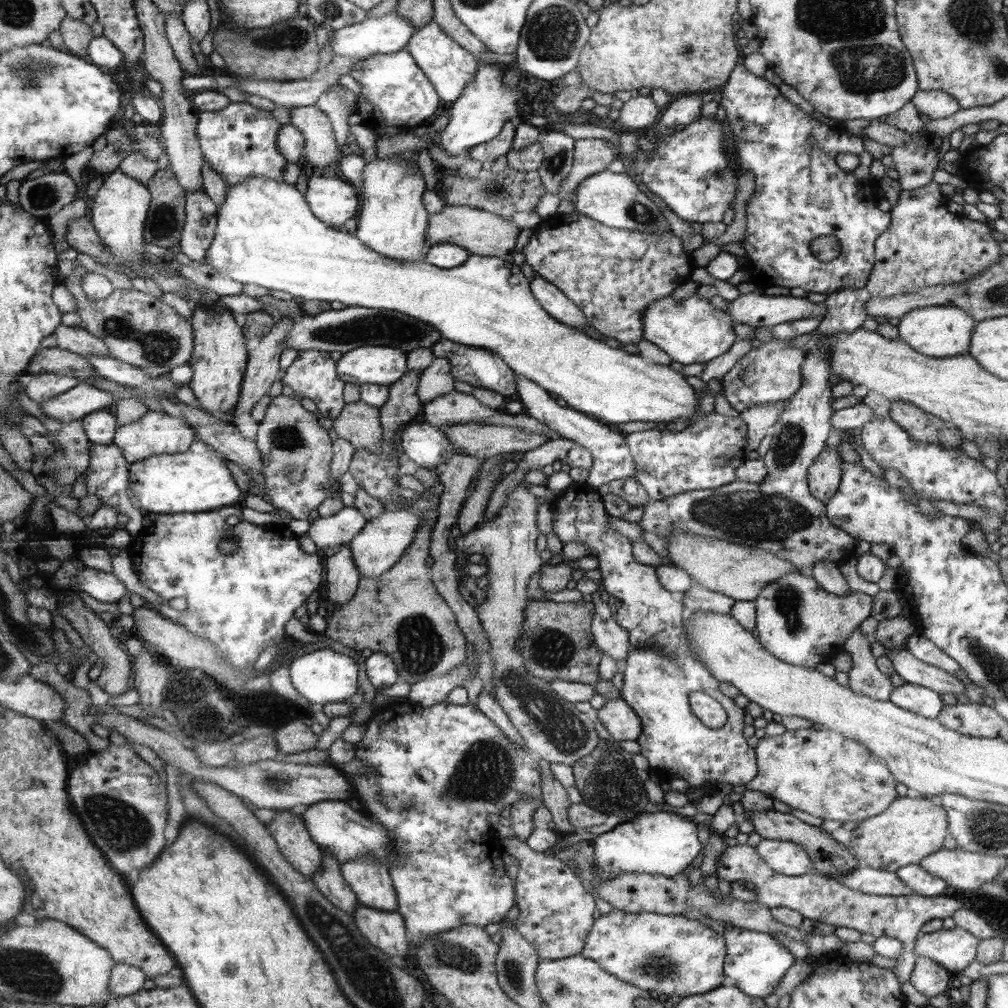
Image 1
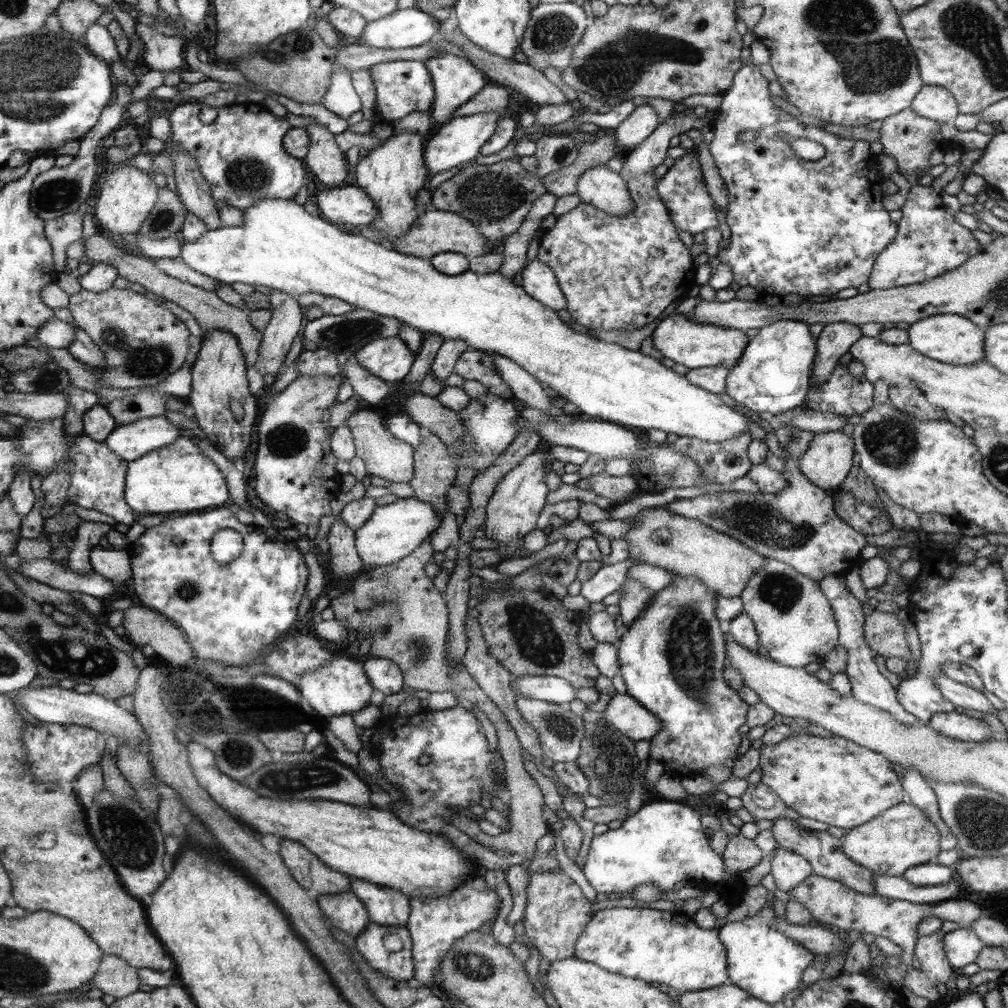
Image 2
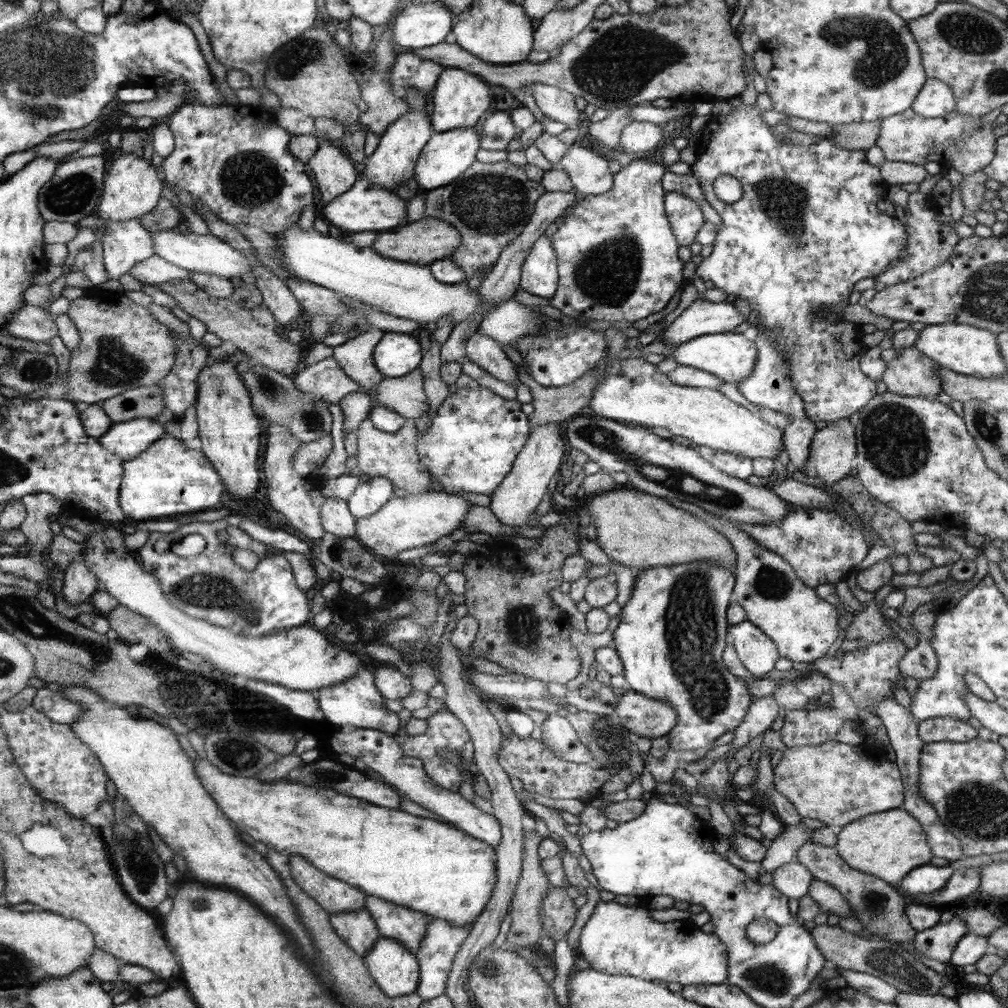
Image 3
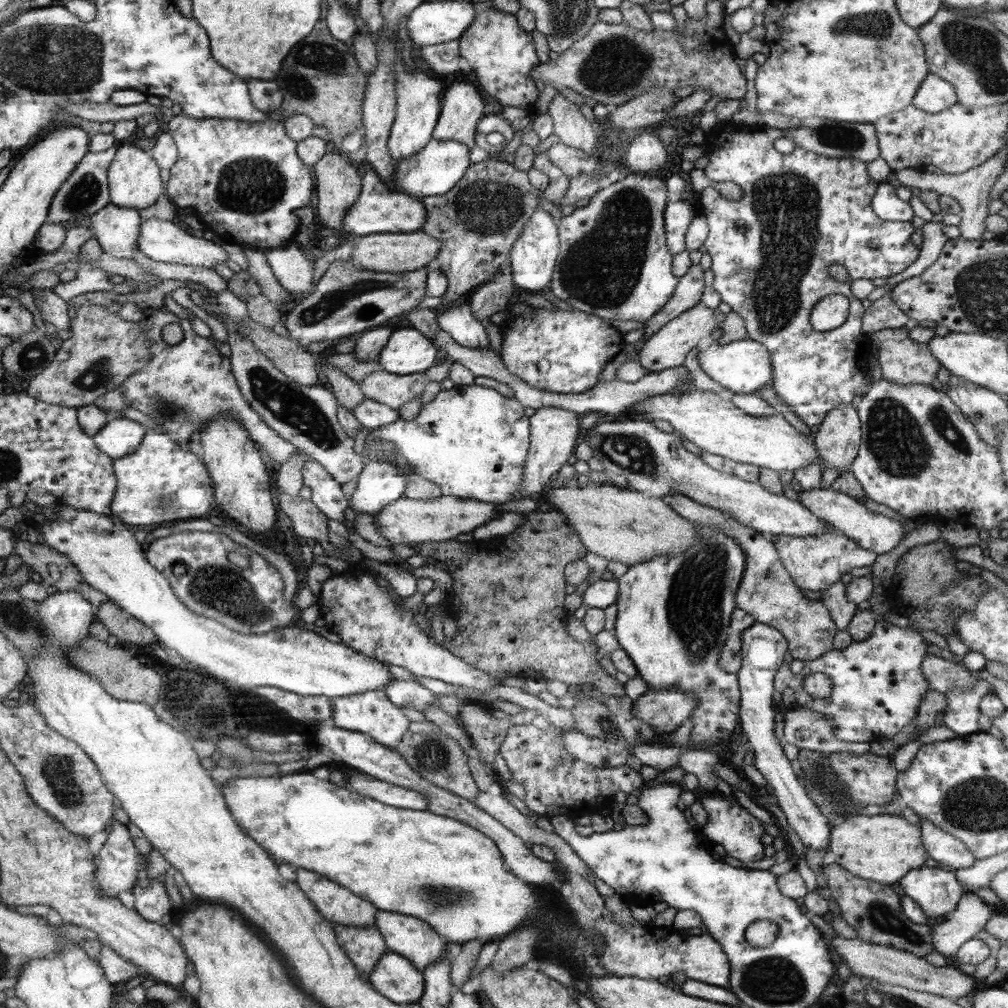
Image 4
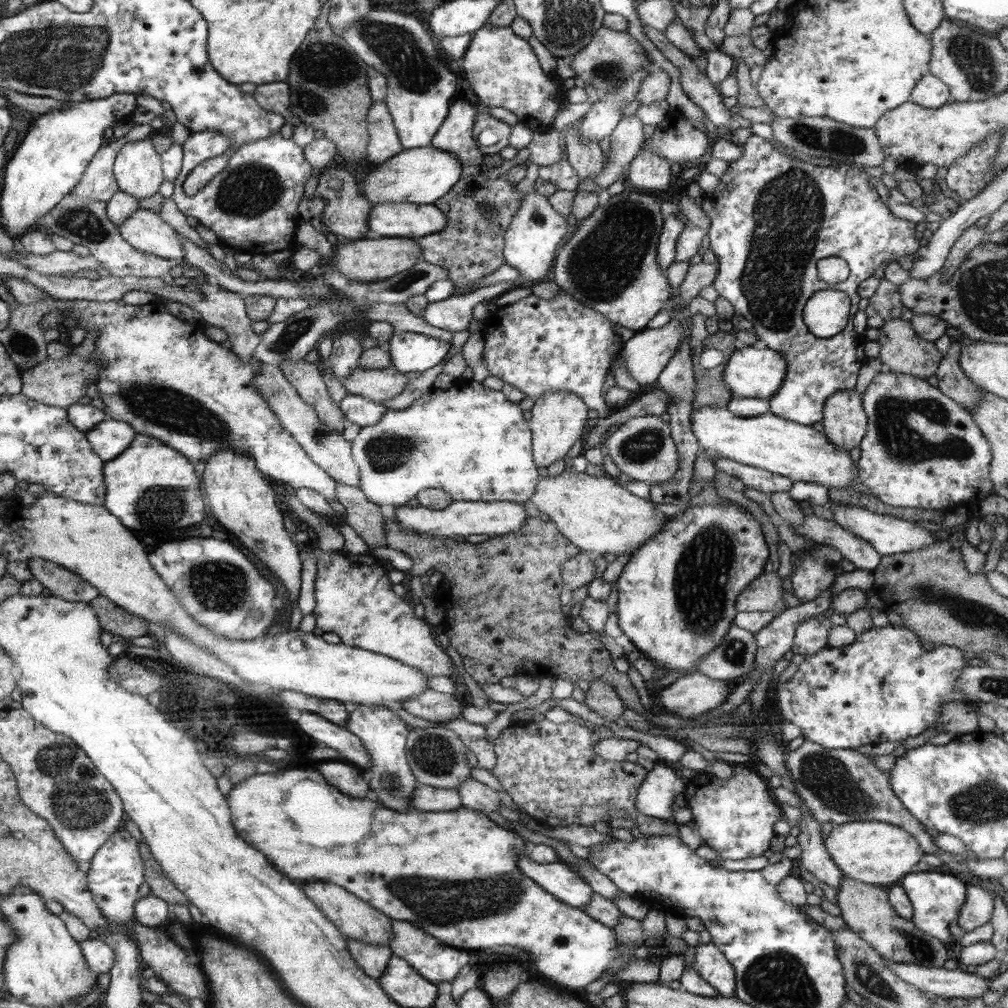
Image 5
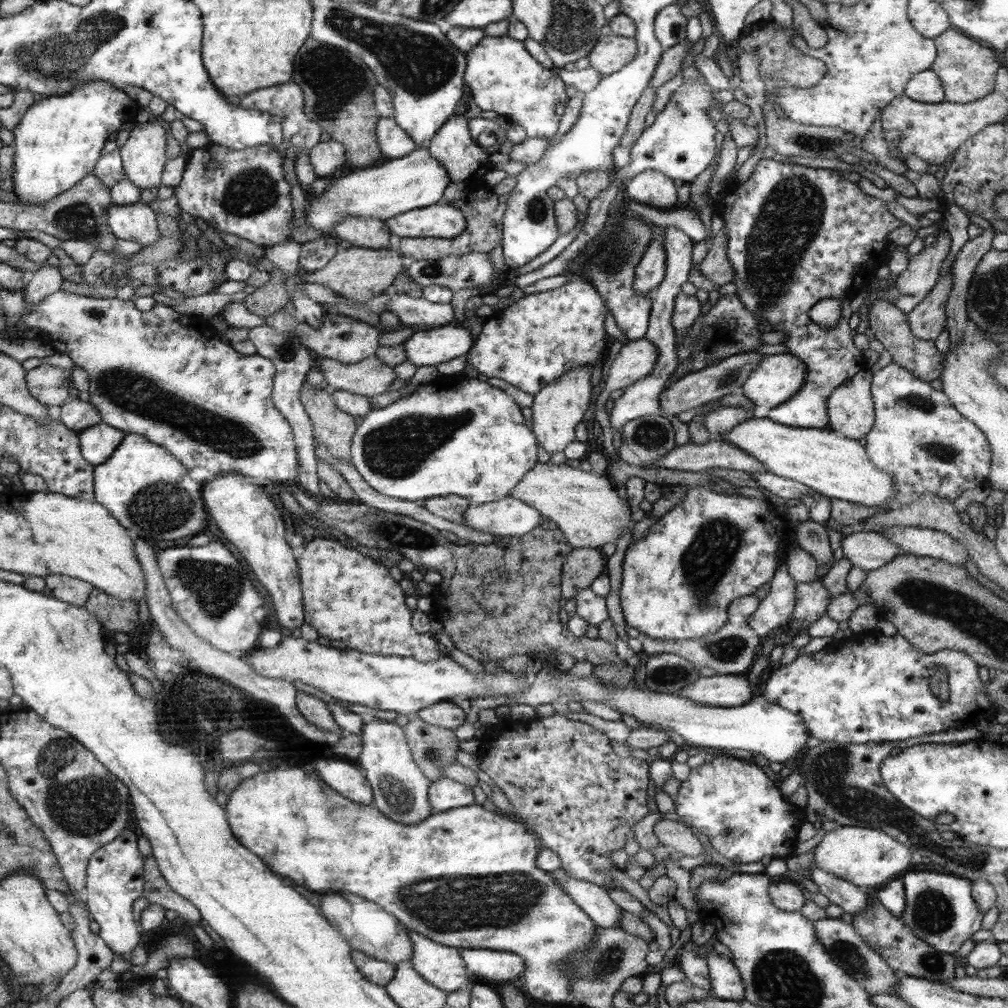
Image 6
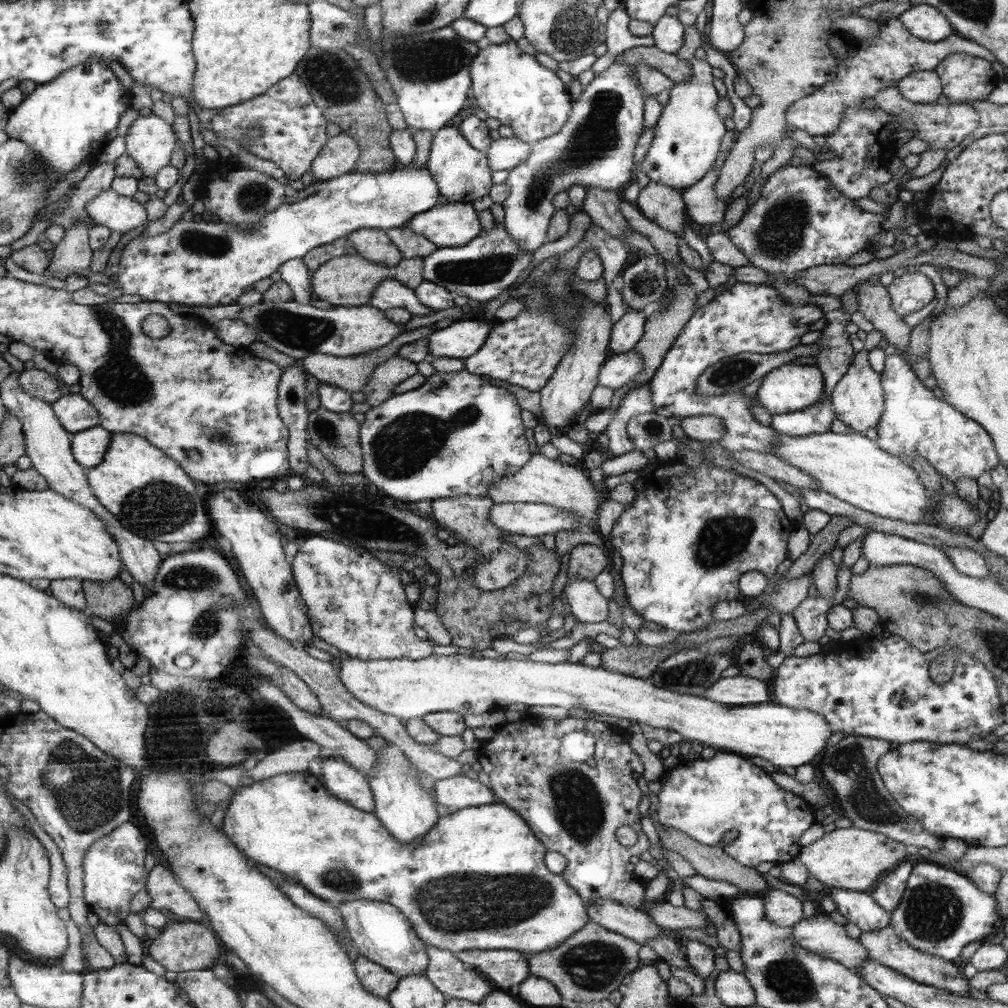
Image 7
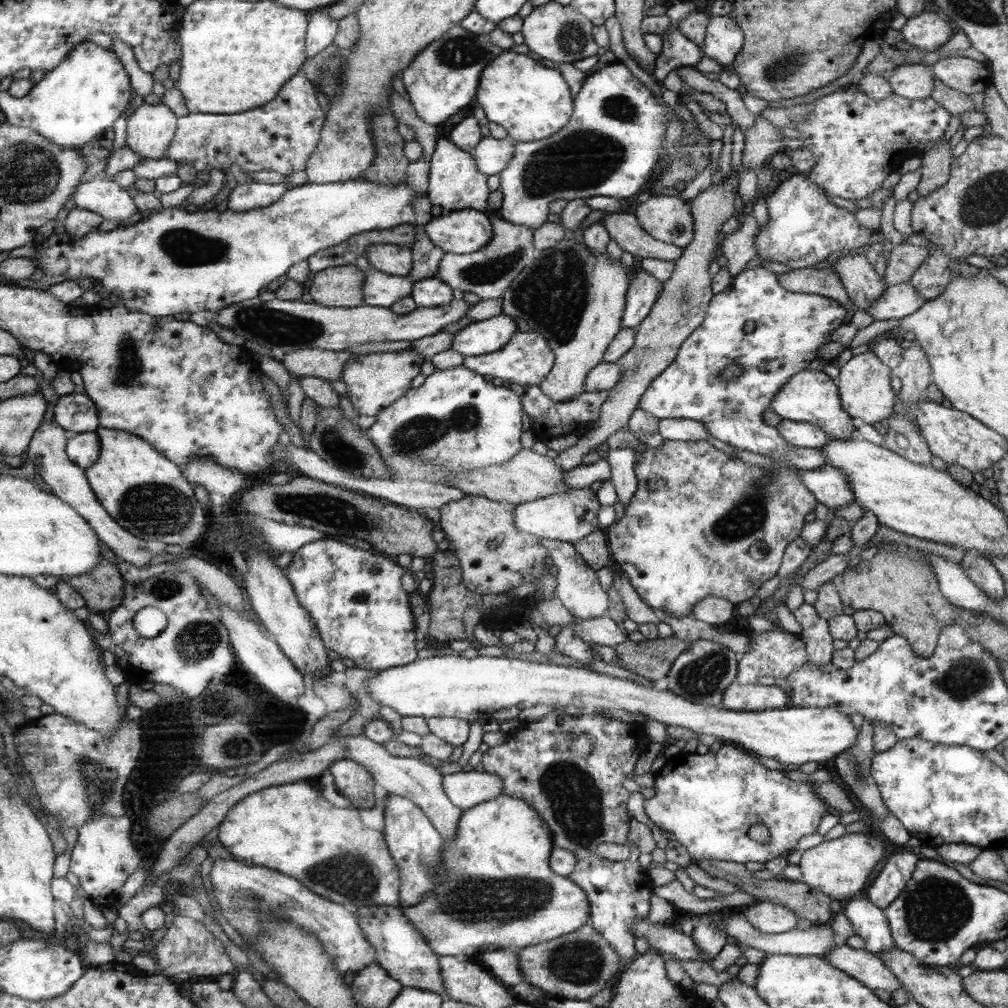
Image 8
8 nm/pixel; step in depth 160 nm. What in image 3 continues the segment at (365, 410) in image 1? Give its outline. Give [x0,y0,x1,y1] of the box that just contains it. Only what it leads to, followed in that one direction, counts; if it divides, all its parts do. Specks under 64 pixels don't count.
[355,419,433,493]

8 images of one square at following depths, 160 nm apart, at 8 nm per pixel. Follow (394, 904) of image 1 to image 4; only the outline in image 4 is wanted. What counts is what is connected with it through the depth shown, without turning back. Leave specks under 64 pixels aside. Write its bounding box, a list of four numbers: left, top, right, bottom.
[376,910,448,971]

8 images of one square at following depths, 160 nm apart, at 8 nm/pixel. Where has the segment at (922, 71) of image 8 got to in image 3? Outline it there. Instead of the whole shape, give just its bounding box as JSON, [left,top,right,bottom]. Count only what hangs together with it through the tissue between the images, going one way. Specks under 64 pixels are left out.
[911,78,957,118]

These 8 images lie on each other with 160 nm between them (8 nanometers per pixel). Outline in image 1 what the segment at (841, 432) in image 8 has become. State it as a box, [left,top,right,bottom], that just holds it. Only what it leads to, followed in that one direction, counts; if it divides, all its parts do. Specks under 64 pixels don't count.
[644,293,736,364]

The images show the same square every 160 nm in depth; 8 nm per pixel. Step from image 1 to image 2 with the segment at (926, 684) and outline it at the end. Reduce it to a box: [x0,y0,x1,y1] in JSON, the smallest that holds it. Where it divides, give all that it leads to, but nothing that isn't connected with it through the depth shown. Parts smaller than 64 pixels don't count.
[936,673,998,715]

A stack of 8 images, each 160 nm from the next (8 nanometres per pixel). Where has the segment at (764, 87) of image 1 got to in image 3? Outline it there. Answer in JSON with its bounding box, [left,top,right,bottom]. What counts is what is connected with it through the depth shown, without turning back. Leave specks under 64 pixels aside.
[692,95,906,425]

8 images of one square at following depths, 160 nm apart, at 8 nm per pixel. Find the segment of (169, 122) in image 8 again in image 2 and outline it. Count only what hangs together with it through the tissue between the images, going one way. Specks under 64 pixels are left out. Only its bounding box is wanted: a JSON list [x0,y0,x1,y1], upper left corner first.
[94,165,159,240]

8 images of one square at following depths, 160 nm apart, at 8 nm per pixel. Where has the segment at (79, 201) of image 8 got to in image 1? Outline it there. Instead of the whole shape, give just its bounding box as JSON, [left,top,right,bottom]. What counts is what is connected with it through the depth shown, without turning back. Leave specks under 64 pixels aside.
[204,177,705,427]

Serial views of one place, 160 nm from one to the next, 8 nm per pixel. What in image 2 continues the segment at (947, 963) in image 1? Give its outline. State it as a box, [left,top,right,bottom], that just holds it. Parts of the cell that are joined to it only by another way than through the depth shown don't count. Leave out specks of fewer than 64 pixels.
[942,927,985,968]

